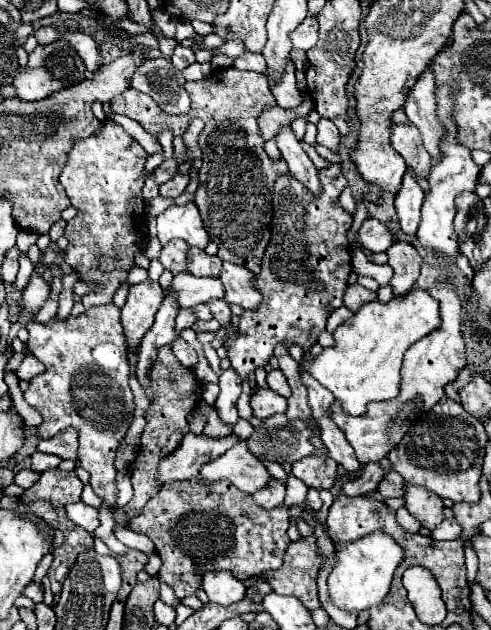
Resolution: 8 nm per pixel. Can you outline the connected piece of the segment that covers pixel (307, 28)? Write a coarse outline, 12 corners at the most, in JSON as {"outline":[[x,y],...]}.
{"outline":[[316,16],[302,20],[290,34],[294,48],[310,50],[318,42]]}

